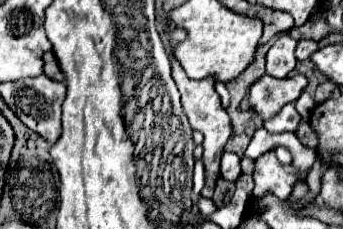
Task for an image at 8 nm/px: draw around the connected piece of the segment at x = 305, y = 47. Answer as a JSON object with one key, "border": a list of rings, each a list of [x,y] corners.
{"border":[[[300,39],[298,41],[298,51],[296,51],[296,59],[298,61],[304,61],[304,59],[308,59],[314,51],[318,49],[318,43],[316,41],[312,41],[312,39]]]}

